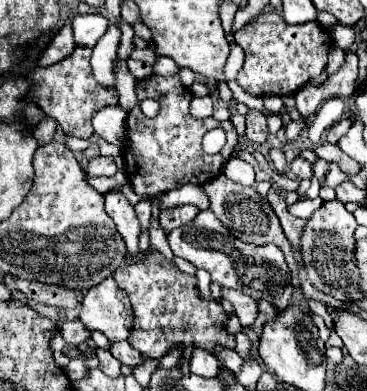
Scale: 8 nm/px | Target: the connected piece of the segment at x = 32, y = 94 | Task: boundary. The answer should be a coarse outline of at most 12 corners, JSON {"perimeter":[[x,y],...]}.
{"perimeter":[[90,48],[36,68],[26,102],[64,134],[90,138],[92,112],[116,104],[96,84]]}

